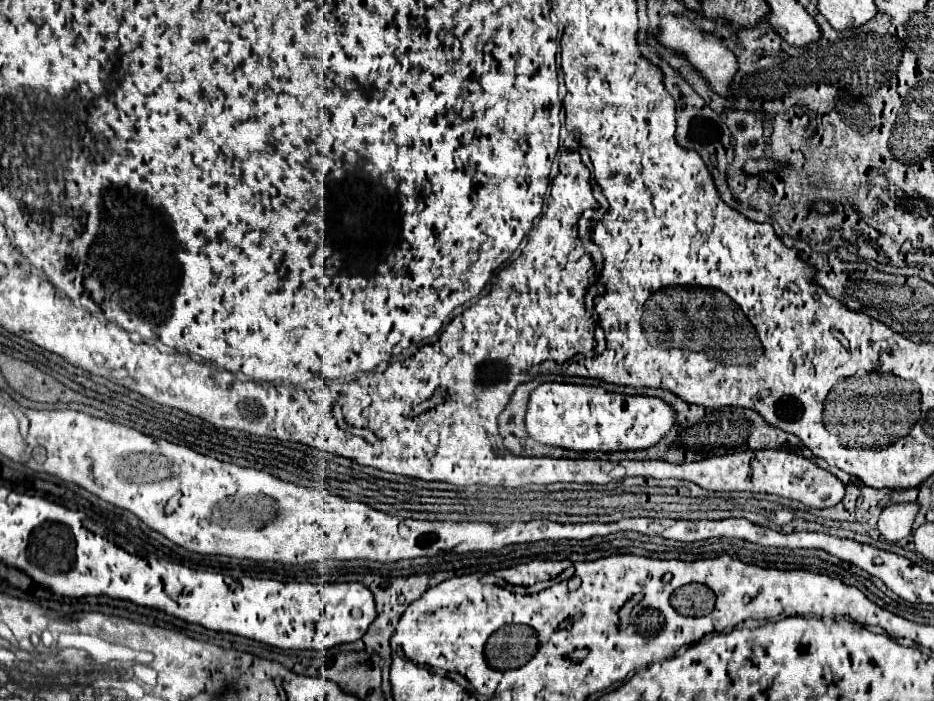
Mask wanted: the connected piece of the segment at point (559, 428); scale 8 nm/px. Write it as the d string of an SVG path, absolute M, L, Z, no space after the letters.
M542 383L528 399L526 433L544 445L574 451L634 451L648 449L676 425L676 409L658 397L610 393L594 385Z

